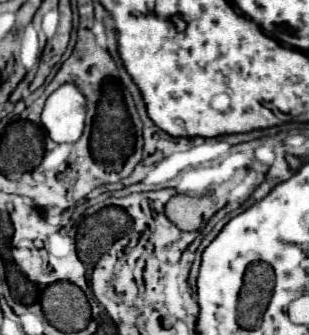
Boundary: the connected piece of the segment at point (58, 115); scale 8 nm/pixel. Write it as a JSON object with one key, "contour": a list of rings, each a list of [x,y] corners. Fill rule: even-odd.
{"contour":[[[76,85],[58,87],[44,105],[42,125],[56,143],[76,143],[84,129],[86,99]]]}

